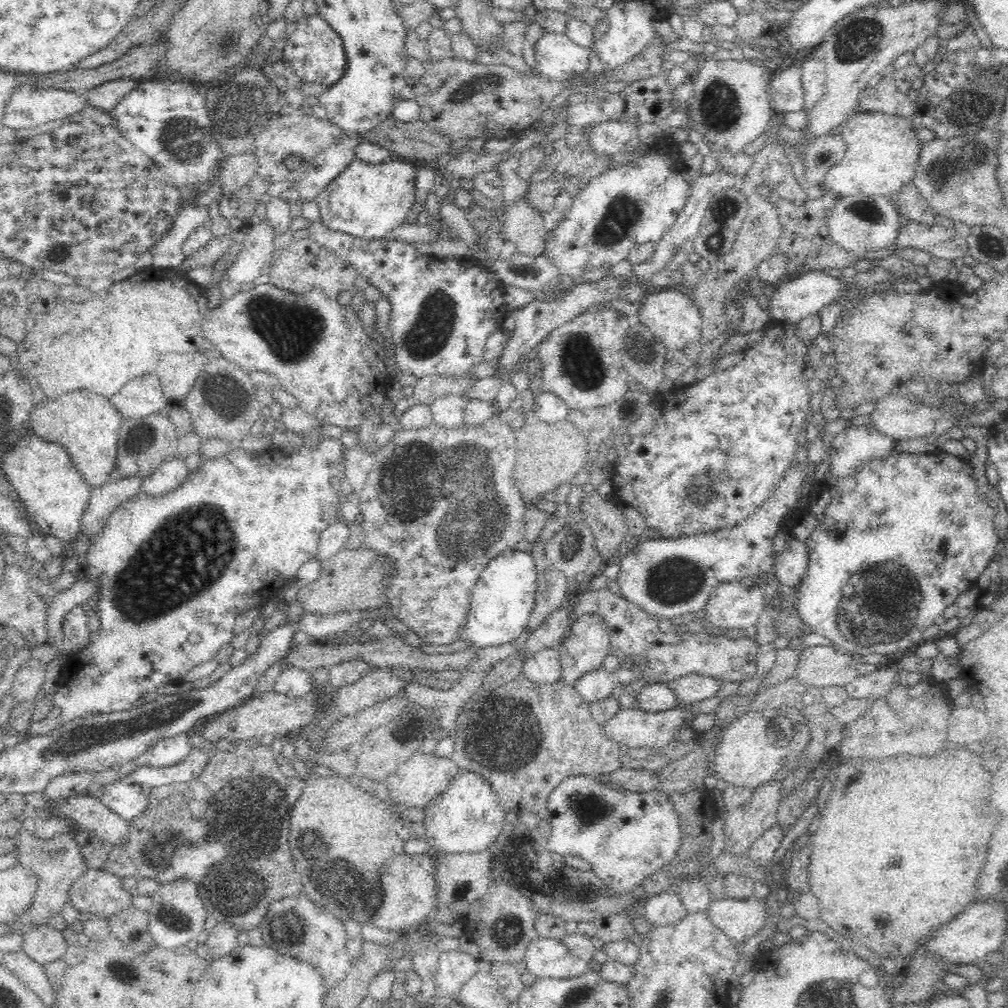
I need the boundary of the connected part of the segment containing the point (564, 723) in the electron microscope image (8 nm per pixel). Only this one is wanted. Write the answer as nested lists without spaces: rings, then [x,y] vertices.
[[[525,674],[514,678],[512,682],[495,690],[481,689],[467,703],[452,735],[455,749],[451,759],[460,769],[479,774],[486,779],[495,792],[500,795],[503,808],[509,812],[540,812],[547,807],[550,792],[570,776],[599,776],[618,770],[628,763],[625,750],[615,740],[603,733],[590,713],[591,704],[583,700],[574,685],[561,679],[552,684],[541,685],[532,682]]]

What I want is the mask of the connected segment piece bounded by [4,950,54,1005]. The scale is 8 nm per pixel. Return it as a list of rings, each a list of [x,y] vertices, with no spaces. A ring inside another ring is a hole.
[[[24,951],[8,952],[4,958],[4,964],[20,978],[20,982],[24,982],[26,987],[33,990],[45,1005],[53,1002],[54,992],[43,966],[32,958],[28,958]]]

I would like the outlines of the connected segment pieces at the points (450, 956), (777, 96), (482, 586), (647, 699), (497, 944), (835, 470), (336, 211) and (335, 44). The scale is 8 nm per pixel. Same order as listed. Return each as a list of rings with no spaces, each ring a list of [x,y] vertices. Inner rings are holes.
[[[441,952],[435,973],[435,986],[440,996],[453,996],[468,983],[478,970],[478,960],[464,952]]]
[[[791,64],[786,69],[775,70],[770,82],[770,100],[774,104],[774,111],[779,115],[804,111],[805,93],[801,66]]]
[[[508,549],[494,558],[476,581],[461,640],[484,648],[506,644],[523,634],[535,607],[537,578],[538,568],[530,551]]]
[[[653,683],[642,687],[636,697],[637,708],[648,713],[662,713],[680,706],[678,695],[668,683]]]
[[[494,880],[492,884],[490,885],[489,892],[486,893],[483,898],[478,898],[478,901],[469,907],[470,911],[468,914],[474,914],[474,916],[472,916],[472,918],[468,916],[468,920],[472,920],[472,922],[466,924],[466,934],[470,936],[468,939],[471,941],[474,940],[474,942],[478,944],[480,956],[482,956],[480,960],[484,962],[484,966],[486,966],[486,962],[488,962],[488,964],[512,964],[512,962],[518,962],[518,960],[524,961],[524,954],[526,954],[526,950],[528,950],[528,944],[538,938],[538,932],[534,930],[534,918],[538,916],[538,908],[536,908],[528,898],[520,896],[520,892],[512,890],[512,888],[506,884],[506,881]]]
[[[874,424],[853,428],[848,426],[832,440],[830,471],[836,478],[832,483],[836,484],[838,479],[858,472],[864,463],[889,457],[895,446],[892,437],[883,436]]]
[[[355,156],[352,162],[316,196],[315,201],[318,203],[320,213],[319,220],[330,230],[350,234],[357,238],[389,238],[394,229],[407,222],[406,217],[412,210],[412,205],[416,200],[416,173],[416,167],[404,161],[389,159],[372,164]]]
[[[317,14],[301,18],[296,24],[296,30],[286,38],[286,45],[282,50],[283,59],[292,66],[292,70],[304,83],[310,86],[316,84],[323,89],[334,85],[346,70],[347,58],[342,39]]]

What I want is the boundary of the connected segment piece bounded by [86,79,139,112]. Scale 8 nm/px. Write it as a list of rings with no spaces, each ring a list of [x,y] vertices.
[[[117,79],[96,86],[86,92],[87,106],[111,112],[126,94],[130,94],[138,86],[138,83],[138,80],[134,79]]]

